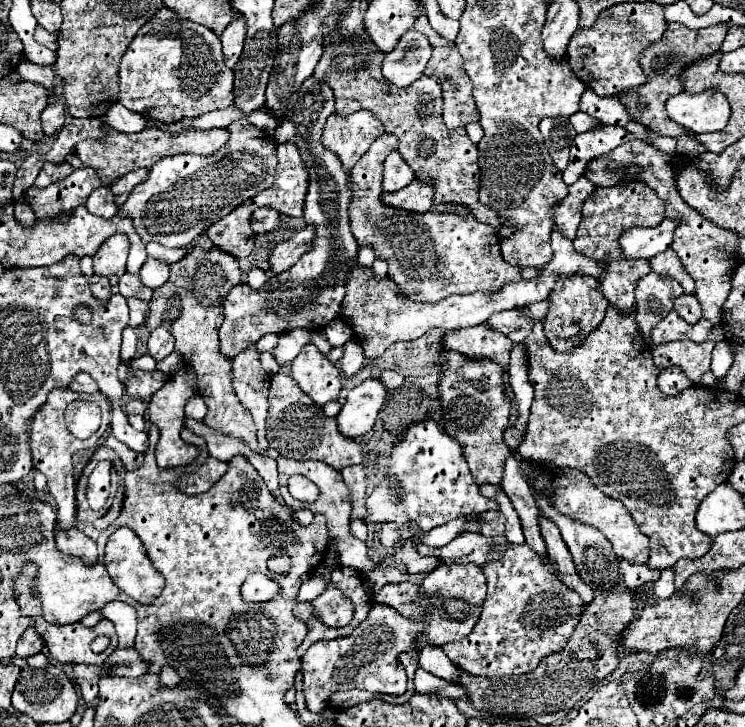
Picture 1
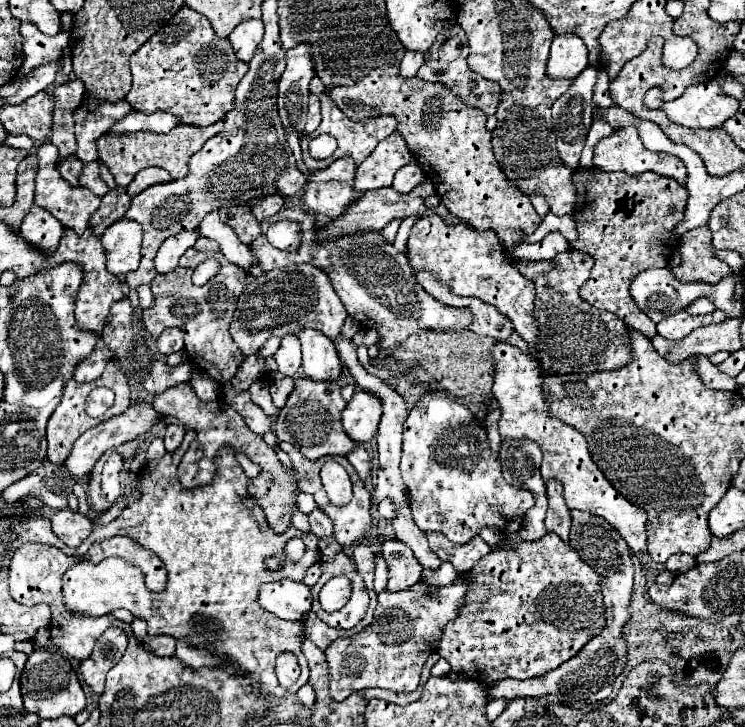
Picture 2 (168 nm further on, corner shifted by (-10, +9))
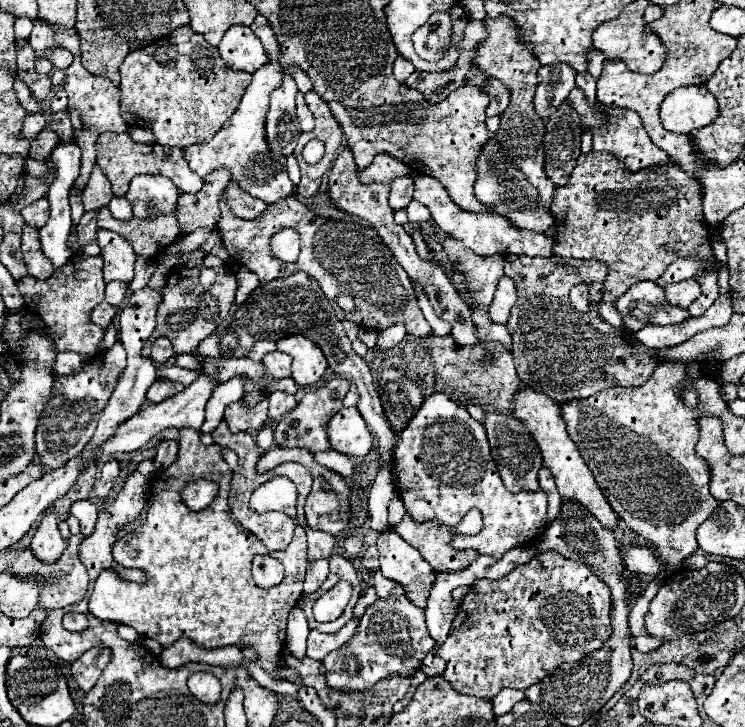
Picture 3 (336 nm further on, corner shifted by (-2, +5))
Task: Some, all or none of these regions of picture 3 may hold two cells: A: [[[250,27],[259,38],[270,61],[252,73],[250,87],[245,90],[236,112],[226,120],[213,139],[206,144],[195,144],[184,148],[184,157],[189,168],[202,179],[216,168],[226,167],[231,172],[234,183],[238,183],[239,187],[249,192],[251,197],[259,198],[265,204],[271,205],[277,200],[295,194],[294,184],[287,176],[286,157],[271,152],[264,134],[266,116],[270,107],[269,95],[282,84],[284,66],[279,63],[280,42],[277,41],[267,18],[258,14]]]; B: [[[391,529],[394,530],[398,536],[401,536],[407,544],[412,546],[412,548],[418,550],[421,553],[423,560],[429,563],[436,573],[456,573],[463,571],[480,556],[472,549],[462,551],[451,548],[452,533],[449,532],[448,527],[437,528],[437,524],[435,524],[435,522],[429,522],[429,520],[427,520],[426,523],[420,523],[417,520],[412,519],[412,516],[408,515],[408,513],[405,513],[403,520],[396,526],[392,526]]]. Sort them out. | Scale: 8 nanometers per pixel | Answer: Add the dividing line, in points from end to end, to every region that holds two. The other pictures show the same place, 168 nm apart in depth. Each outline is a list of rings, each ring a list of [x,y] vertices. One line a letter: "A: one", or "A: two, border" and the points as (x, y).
A: one
B: one

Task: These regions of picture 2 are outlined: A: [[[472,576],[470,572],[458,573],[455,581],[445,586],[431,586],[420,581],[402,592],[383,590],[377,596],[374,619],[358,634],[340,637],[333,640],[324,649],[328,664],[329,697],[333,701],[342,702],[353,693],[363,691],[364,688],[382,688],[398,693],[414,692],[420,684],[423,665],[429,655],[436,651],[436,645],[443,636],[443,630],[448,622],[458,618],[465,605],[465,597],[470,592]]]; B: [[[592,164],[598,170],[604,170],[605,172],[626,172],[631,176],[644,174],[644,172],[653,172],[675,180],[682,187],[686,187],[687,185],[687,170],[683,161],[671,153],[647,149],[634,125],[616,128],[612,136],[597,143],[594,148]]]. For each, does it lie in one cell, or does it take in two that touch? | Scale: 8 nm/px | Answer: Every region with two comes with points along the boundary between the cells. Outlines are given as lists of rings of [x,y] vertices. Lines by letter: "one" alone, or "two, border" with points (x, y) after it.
A: one
B: one

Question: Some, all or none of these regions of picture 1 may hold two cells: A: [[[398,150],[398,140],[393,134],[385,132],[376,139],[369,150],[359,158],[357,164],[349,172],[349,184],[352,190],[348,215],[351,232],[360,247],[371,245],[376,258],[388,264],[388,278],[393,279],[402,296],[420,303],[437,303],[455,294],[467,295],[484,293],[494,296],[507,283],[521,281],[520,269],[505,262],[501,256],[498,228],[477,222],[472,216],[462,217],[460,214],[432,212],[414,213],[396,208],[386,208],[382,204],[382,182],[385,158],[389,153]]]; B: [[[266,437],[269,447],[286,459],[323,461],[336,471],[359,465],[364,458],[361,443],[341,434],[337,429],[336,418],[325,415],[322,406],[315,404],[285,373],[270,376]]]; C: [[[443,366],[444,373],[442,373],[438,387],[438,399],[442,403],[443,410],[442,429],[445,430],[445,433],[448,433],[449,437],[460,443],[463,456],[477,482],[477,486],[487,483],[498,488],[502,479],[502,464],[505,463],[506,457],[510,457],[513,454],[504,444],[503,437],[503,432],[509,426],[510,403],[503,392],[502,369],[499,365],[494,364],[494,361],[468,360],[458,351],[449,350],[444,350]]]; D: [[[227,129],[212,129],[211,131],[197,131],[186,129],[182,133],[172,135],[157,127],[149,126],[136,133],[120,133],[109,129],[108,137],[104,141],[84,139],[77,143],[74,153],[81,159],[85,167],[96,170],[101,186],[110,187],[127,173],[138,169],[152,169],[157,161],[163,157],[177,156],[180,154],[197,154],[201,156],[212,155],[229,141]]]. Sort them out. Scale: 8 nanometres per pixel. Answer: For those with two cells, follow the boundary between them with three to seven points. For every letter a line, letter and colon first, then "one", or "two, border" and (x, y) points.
A: one
B: one
C: one
D: one

